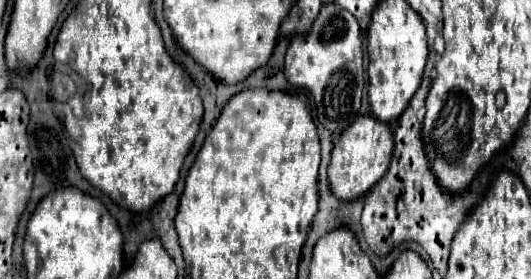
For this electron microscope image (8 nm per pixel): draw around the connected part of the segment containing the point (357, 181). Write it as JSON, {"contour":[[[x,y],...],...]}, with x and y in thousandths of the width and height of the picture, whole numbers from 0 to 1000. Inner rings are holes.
{"contour":[[[682,412],[674,419],[652,470],[640,477],[640,491],[629,505],[625,534],[625,577],[618,591],[618,642],[621,642],[621,677],[637,713],[670,713],[689,699],[701,663],[719,642],[727,620],[734,570],[742,541],[742,498],[731,441],[719,441],[704,427],[701,412]]]}

